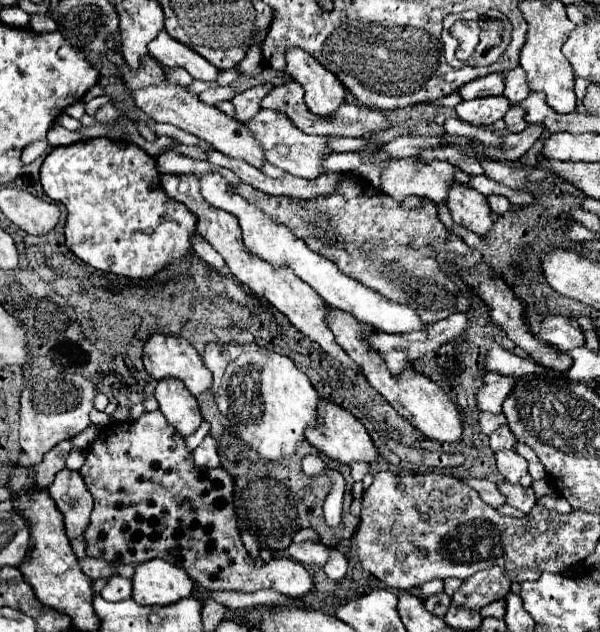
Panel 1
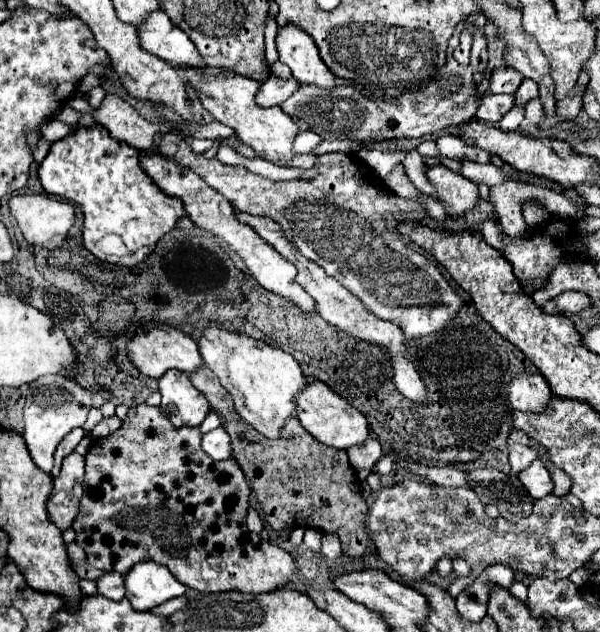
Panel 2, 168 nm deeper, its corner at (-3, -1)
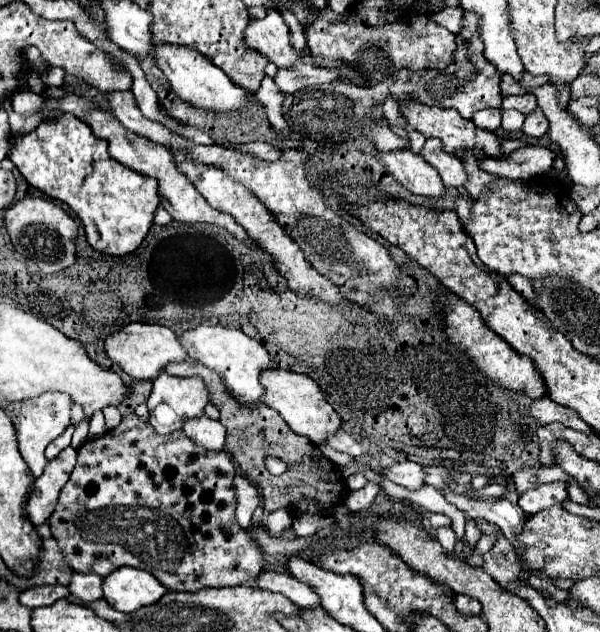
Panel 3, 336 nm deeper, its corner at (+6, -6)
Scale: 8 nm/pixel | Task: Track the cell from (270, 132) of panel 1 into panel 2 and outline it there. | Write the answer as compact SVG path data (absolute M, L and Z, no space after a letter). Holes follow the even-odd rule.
M187 67L185 69L185 77L189 81L189 85L195 89L195 93L199 95L201 105L223 125L229 125L231 129L237 131L237 137L253 147L263 159L275 163L275 165L283 165L289 167L291 163L291 145L295 141L295 135L299 133L299 127L293 123L293 119L281 111L279 105L275 107L261 107L255 103L255 95L261 87L259 81L253 81L249 77L237 75L235 71L229 69L219 69L217 75L209 75L203 69L193 69Z

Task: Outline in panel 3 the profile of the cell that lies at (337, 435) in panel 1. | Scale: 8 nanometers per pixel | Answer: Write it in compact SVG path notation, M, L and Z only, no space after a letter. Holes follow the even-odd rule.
M268 370L264 372L264 376L260 376L260 380L266 388L264 404L274 408L296 434L306 436L312 444L320 446L320 444L326 444L330 436L340 432L342 428L340 416L322 396L322 390L318 388L318 384L306 374L296 374L288 370Z

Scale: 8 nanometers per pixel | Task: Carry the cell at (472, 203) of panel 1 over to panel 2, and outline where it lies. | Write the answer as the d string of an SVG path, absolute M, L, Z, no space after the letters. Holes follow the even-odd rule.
M435 165L435 167L425 167L425 175L427 181L435 187L447 215L459 217L477 205L479 201L477 185L461 177L459 173L453 173L443 165Z

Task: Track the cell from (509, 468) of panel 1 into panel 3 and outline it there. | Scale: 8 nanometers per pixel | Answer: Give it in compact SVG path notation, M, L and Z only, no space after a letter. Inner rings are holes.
M566 482L538 484L520 496L520 508L526 514L532 514L532 512L544 510L544 508L550 508L554 504L560 504L564 498L568 498Z

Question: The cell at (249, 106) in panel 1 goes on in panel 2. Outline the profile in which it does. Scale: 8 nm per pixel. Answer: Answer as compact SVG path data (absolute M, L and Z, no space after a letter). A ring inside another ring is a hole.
M269 77L259 93L257 93L257 103L261 107L271 107L271 105L281 105L289 95L293 95L297 91L299 83L289 77L289 79L277 79L277 77Z

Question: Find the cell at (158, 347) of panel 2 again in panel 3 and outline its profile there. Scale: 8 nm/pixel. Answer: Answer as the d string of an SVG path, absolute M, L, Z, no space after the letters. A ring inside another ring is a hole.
M132 322L124 326L120 332L114 332L106 340L106 354L134 380L154 380L158 372L166 368L166 364L182 362L188 358L188 352L180 346L180 340L170 328L160 324L140 324L140 322Z

